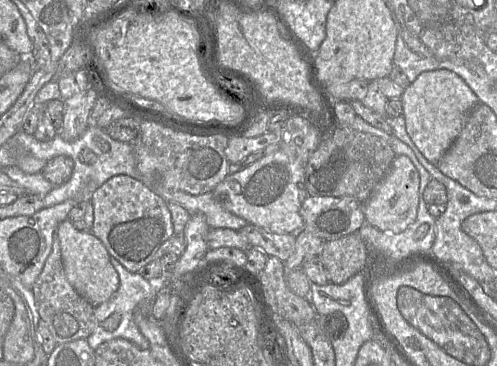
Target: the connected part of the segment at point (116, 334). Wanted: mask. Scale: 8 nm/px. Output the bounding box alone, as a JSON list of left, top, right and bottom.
[86,257,155,350]

